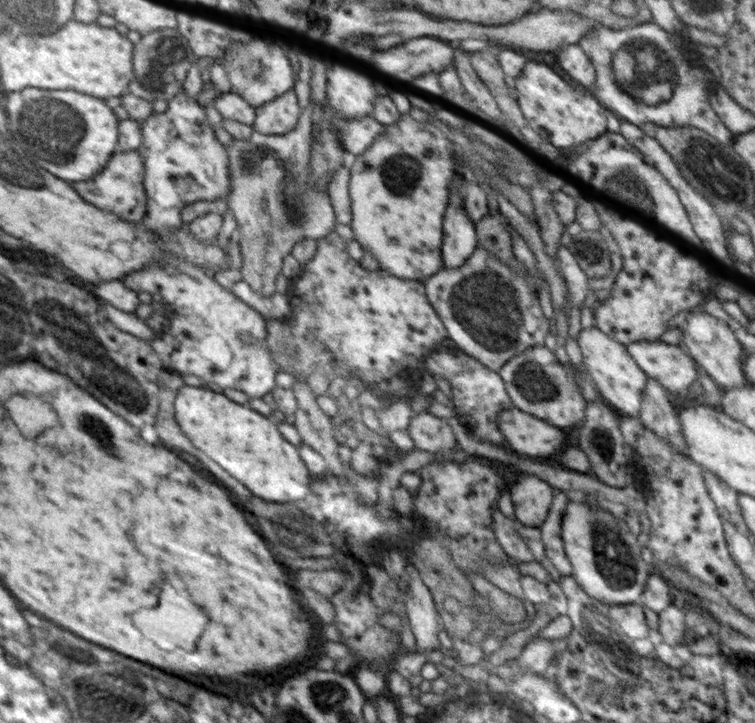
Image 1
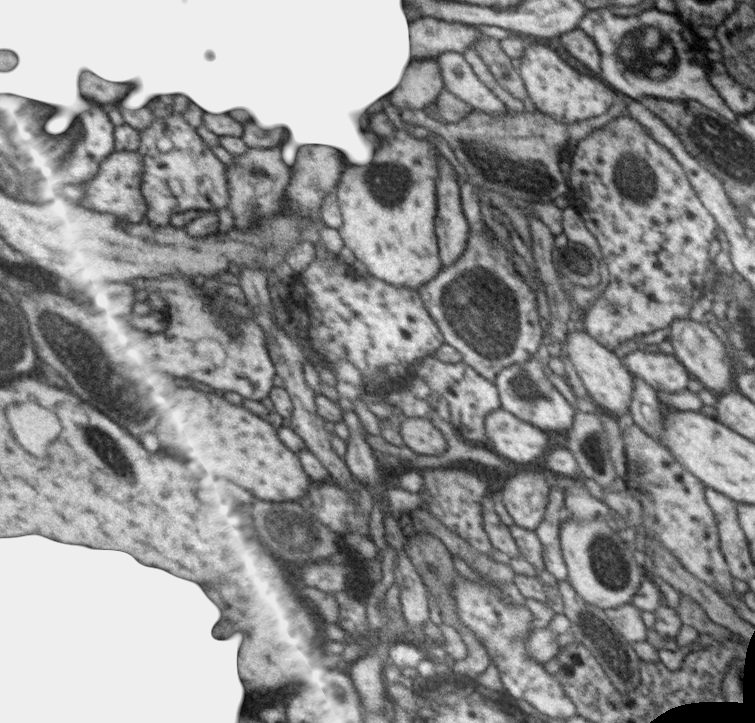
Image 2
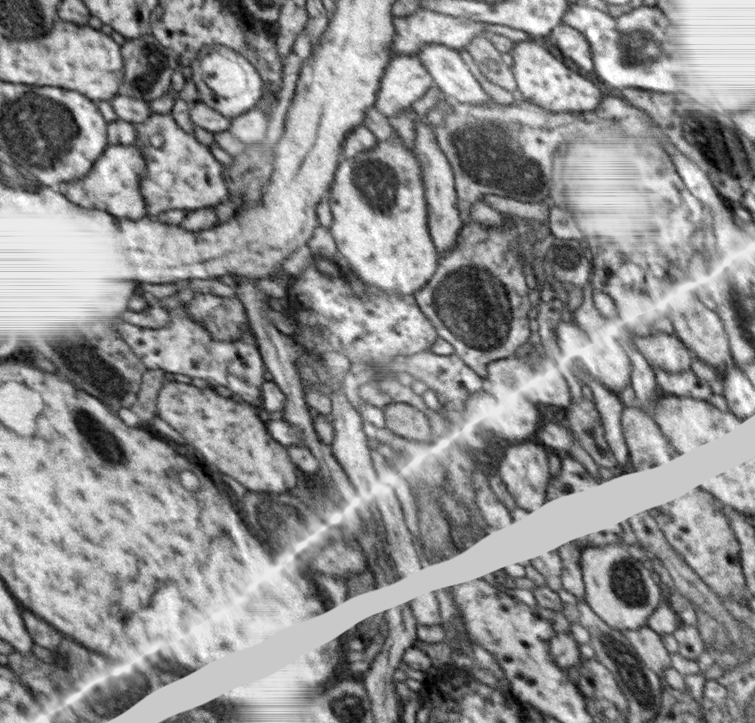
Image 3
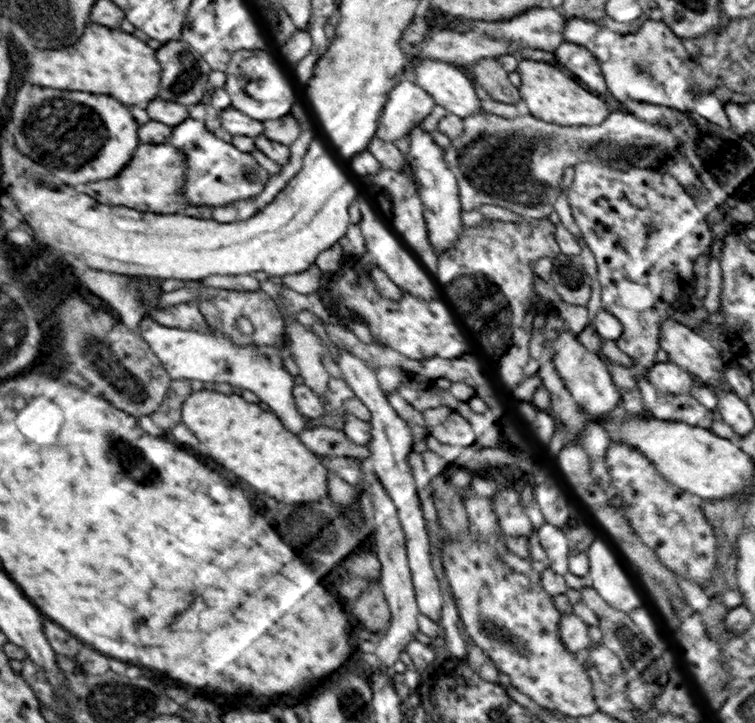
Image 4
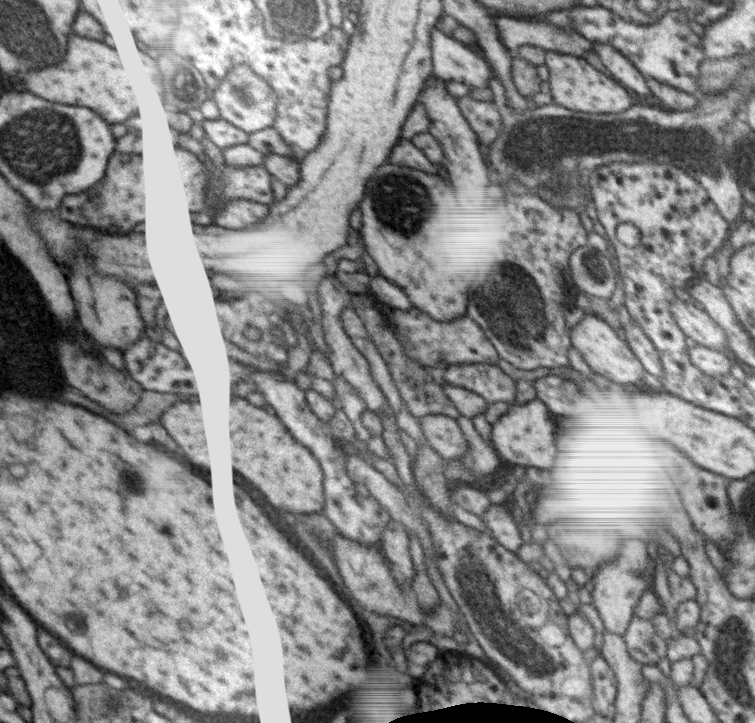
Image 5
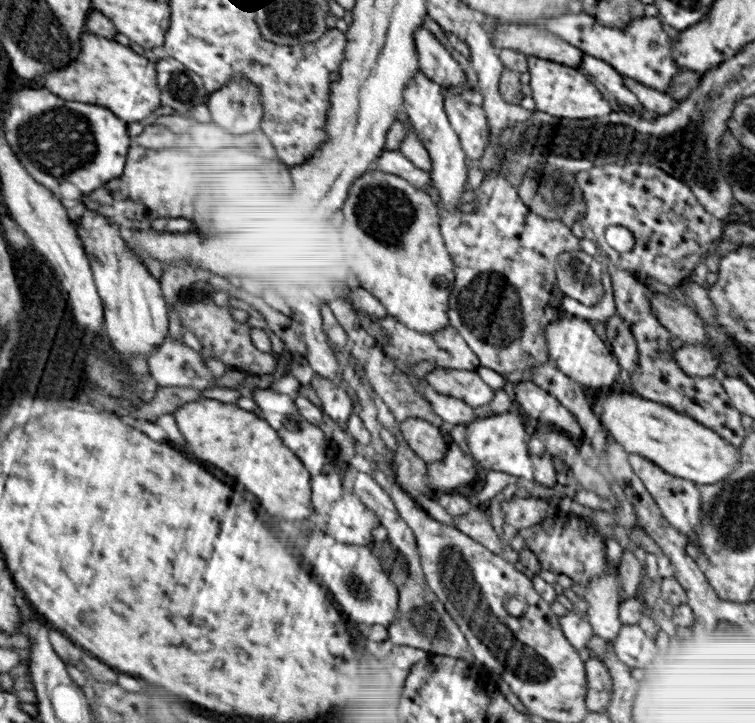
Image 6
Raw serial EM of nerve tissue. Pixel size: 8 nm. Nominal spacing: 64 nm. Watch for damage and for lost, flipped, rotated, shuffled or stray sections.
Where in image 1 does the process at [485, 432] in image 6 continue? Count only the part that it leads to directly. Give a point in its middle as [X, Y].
[527, 434]

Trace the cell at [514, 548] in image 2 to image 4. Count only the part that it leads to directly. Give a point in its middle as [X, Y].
[513, 521]

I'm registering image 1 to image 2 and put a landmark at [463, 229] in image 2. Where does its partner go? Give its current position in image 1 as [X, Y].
[471, 224]

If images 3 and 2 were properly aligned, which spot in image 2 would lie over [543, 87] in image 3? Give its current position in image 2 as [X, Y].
[554, 92]

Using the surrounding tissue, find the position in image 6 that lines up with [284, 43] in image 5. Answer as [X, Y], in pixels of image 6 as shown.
[279, 44]

